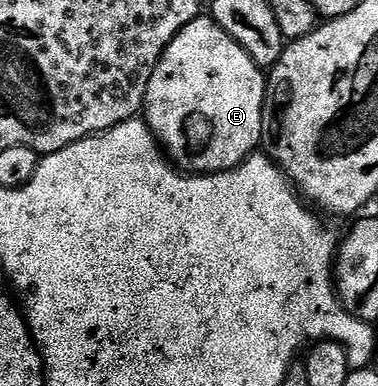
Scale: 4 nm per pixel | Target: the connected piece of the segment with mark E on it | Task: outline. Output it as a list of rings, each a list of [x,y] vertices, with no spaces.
[[[212,16],[196,17],[163,51],[151,83],[147,83],[143,120],[150,131],[157,137],[166,157],[178,169],[189,175],[203,173],[222,173],[228,169],[237,169],[249,156],[258,152],[263,141],[261,124],[265,110],[266,74],[262,66],[256,65],[235,43],[213,22]]]

